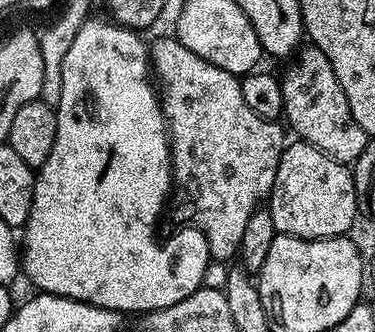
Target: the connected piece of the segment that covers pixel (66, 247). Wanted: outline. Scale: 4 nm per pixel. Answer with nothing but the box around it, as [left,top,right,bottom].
[19,17,211,313]

